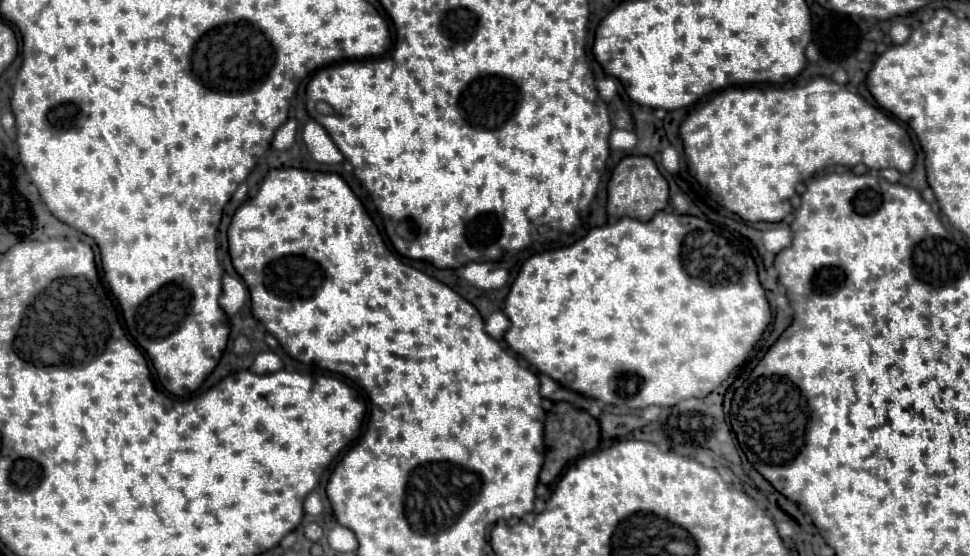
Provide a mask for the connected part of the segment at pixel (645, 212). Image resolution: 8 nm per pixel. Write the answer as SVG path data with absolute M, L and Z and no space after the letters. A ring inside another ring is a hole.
M625 157L615 167L609 181L609 201L607 211L613 217L633 217L639 221L649 221L653 215L667 207L669 203L669 183L659 173L655 161L651 157Z

